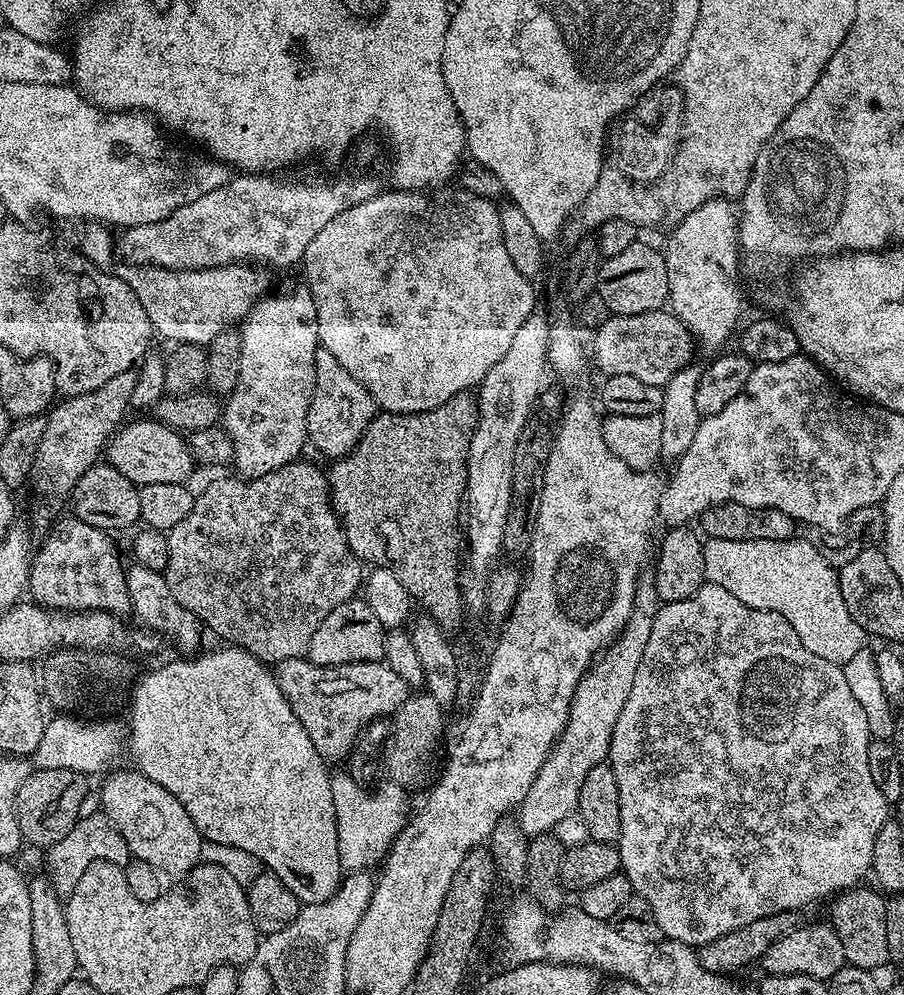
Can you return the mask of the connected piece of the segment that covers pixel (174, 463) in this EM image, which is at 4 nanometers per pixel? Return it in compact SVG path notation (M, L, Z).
M155 418L125 423L109 440L106 460L114 466L114 470L126 474L126 478L138 486L158 482L184 484L194 469L189 441L177 429L168 428Z

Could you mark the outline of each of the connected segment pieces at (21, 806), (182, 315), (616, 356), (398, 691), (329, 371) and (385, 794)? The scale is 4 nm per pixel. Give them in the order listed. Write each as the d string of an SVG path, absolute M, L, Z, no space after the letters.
M61 768L34 770L24 779L16 799L16 817L25 845L33 844L36 848L49 850L73 830L81 818L79 811L82 802L90 793L88 780L89 777L83 772Z
M248 262L223 264L217 268L199 268L198 270L124 266L124 269L119 269L118 275L121 280L125 280L132 287L138 302L142 302L142 310L146 310L146 318L150 318L153 333L157 337L165 336L166 339L176 344L201 346L211 344L214 338L218 338L218 334L239 325L252 311L252 307L269 295L273 287L271 286L272 280L268 277L269 269L264 266L253 266Z
M668 310L629 316L609 315L608 321L595 329L593 336L596 337L590 340L590 356L604 371L605 377L631 374L659 388L668 384L678 370L693 363L692 351L698 348L691 330Z
M290 658L275 664L274 675L286 702L290 702L290 710L298 714L298 722L306 726L306 734L310 734L310 742L314 742L314 750L318 750L318 754L326 762L347 761L364 728L375 720L391 717L410 695L408 683L398 674L394 674L394 670L388 663L379 660L339 664L327 668L313 664L307 658Z
M317 347L316 381L314 394L308 411L308 440L322 453L339 458L356 448L366 426L378 415L378 405L374 397L364 389L362 382L342 367L342 362L330 354L330 350Z
M344 770L332 776L334 814L338 826L338 858L341 869L349 873L371 869L371 864L379 865L391 850L396 835L404 829L409 815L408 804L404 801L405 789L395 782L382 783L364 787L352 781Z

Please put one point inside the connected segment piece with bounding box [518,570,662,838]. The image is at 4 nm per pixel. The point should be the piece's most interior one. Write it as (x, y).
(598, 699)

